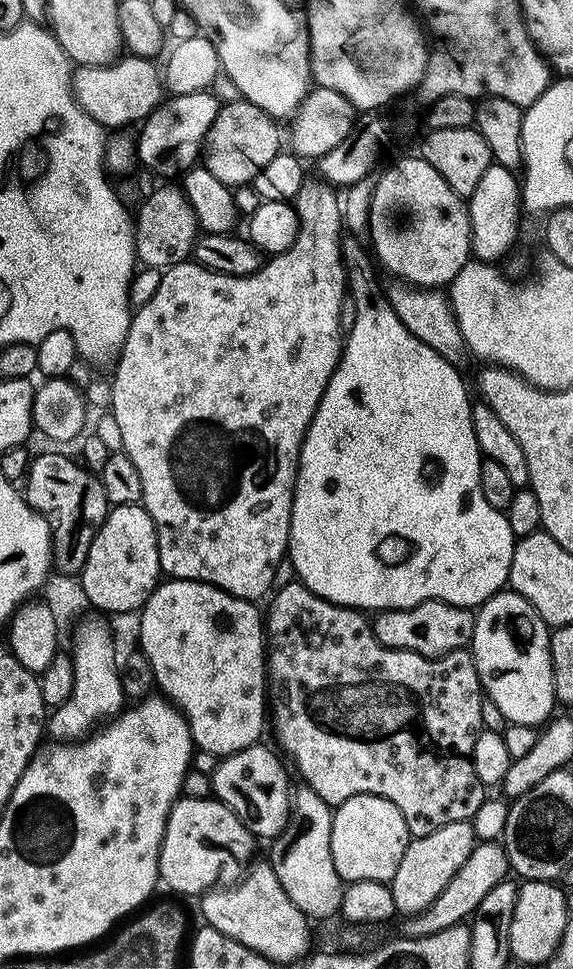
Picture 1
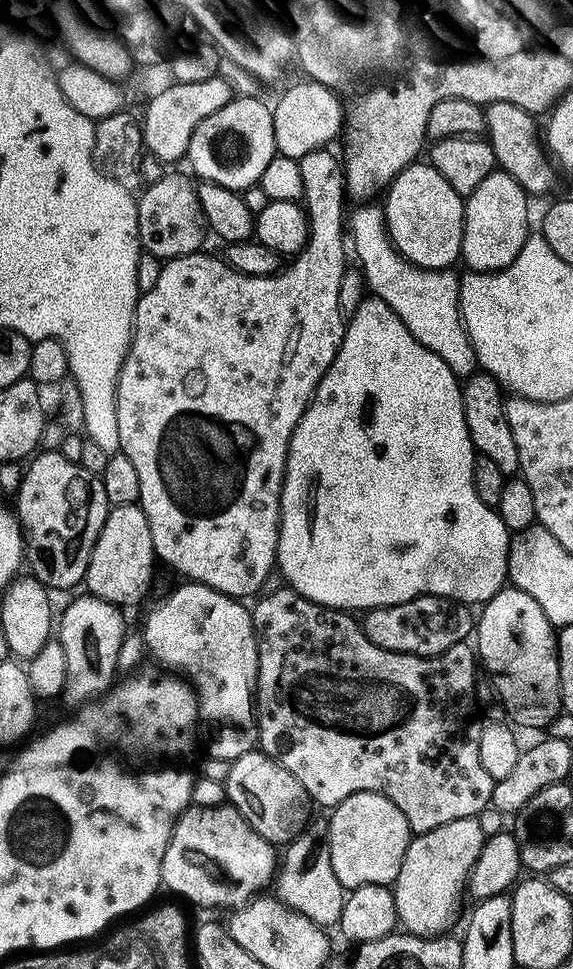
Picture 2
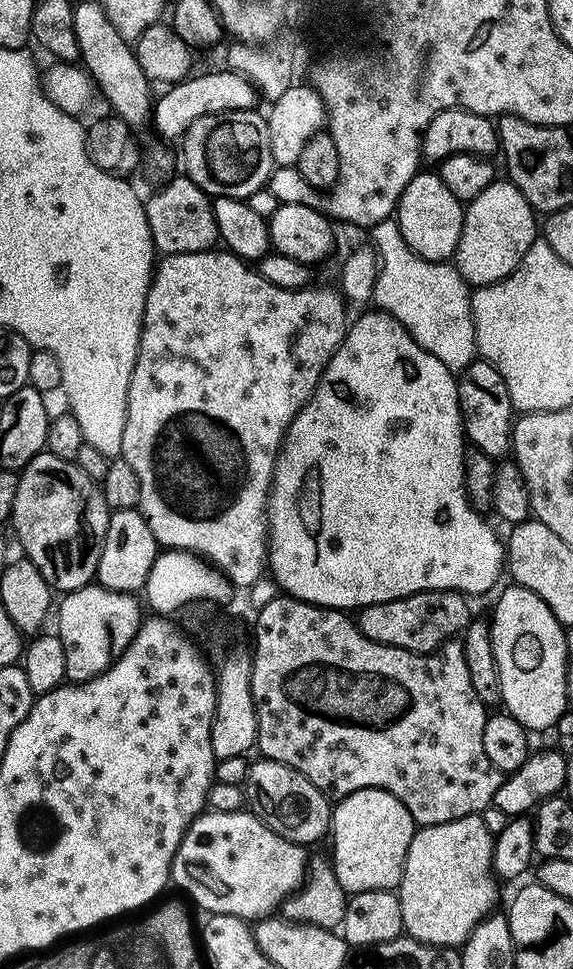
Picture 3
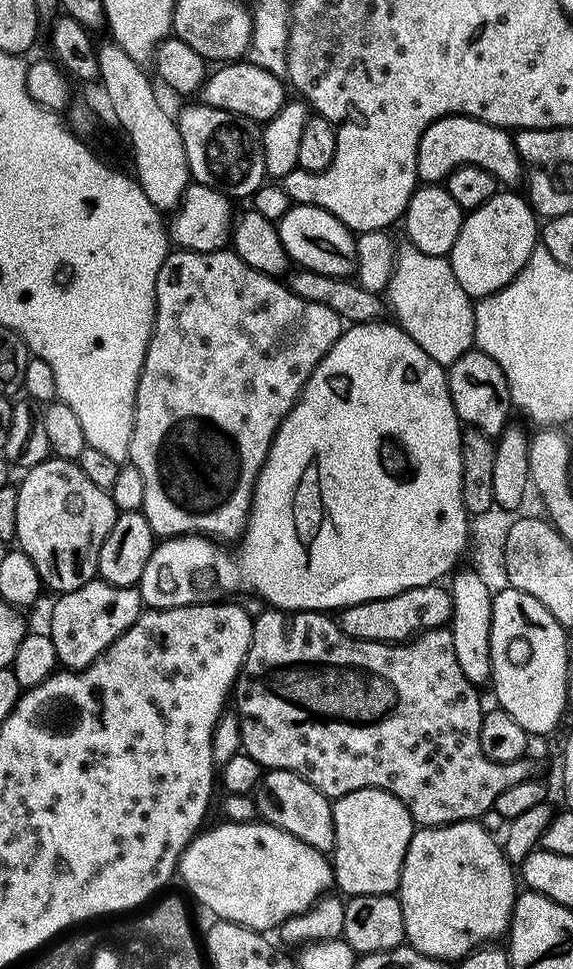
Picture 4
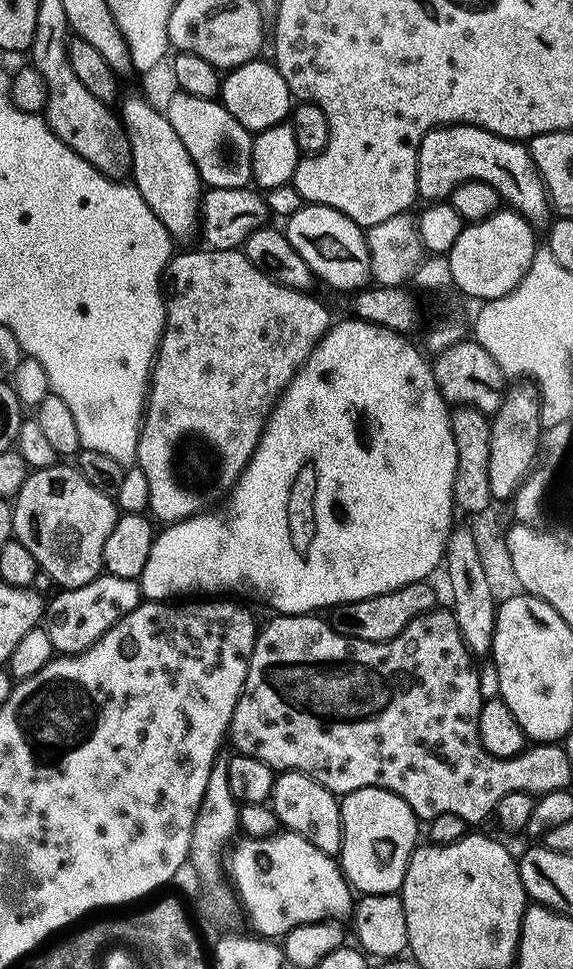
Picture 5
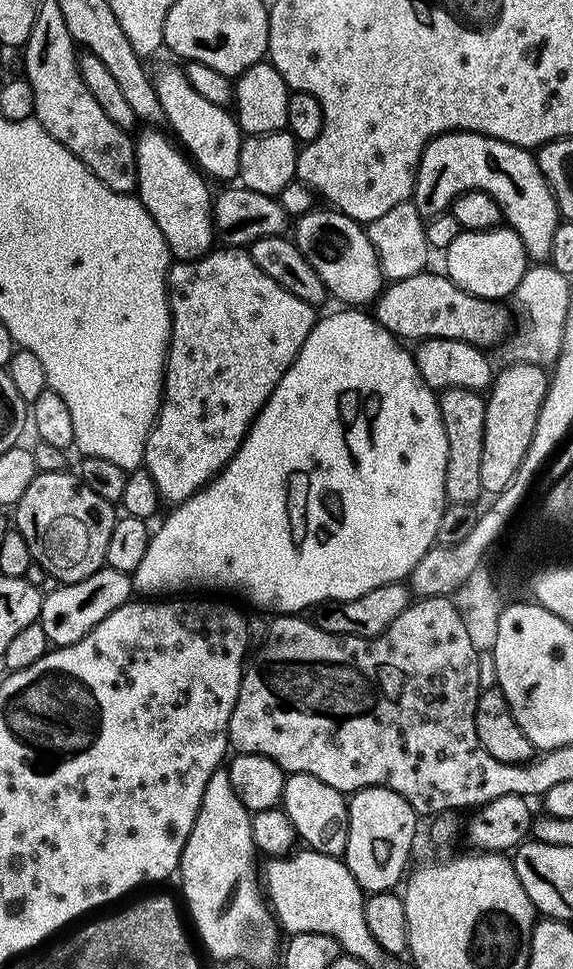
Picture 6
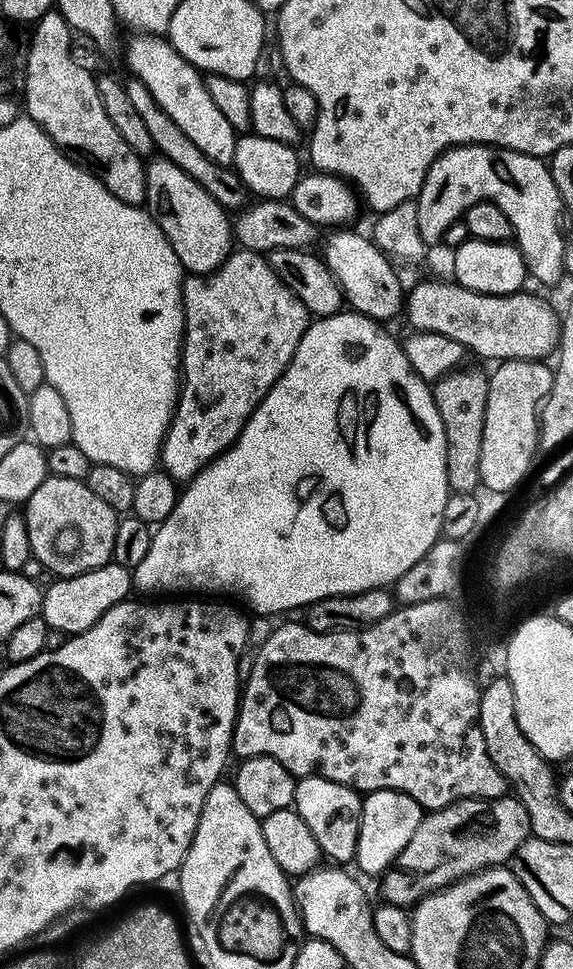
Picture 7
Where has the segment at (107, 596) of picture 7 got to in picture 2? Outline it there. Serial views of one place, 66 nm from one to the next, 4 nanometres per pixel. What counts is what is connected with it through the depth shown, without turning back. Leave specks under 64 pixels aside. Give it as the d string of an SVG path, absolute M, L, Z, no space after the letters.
M91 594L83 595L70 601L64 613L58 616L58 639L66 654L66 682L62 696L63 699L92 702L103 696L117 679L116 663L124 644L124 616L117 605Z

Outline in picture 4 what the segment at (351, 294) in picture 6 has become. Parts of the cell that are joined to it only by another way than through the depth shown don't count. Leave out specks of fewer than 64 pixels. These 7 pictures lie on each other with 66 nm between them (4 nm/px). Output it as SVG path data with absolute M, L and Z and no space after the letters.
M292 204L289 212L284 217L279 217L278 227L282 246L286 246L286 254L293 265L301 268L309 268L318 274L330 274L331 276L351 277L356 271L356 239L357 237L345 226L341 220L334 218L326 210L309 204Z

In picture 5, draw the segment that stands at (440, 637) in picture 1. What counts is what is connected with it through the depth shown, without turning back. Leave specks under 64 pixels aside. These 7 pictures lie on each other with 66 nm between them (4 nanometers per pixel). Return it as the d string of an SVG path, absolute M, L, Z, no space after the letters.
M419 580L386 594L337 604L330 612L332 628L346 638L362 638L362 642L386 642L400 634L414 618L437 607L436 592L430 585L431 583Z

